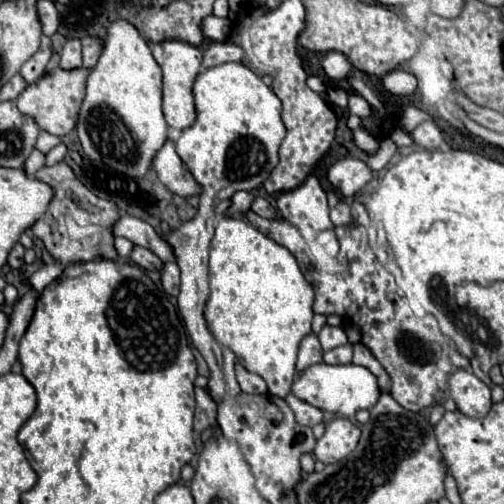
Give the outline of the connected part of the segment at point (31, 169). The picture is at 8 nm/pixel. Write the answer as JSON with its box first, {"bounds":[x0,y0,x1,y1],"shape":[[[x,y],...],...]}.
{"bounds":[24,150,44,176],"shape":[[[34,150],[30,156],[28,156],[28,160],[26,160],[26,164],[24,164],[24,172],[28,174],[28,176],[34,176],[36,174],[36,170],[40,170],[42,166],[44,166],[44,154],[42,152],[38,152],[38,150]]]}

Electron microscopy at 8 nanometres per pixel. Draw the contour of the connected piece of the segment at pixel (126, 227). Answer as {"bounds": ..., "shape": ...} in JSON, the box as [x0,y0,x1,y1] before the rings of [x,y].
{"bounds":[112,214,166,260],"shape":[[[128,214],[120,216],[120,220],[116,220],[114,228],[112,228],[114,236],[124,236],[128,238],[132,244],[142,246],[152,250],[160,260],[166,260],[166,242],[154,232],[154,228],[150,224],[146,224],[140,218],[132,218]]]}

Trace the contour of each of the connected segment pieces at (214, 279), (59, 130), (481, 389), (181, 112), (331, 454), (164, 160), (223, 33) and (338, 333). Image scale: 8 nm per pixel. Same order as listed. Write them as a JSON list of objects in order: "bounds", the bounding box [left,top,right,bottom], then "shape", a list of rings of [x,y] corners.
[{"bounds":[204,216,314,398],"shape":[[[226,216],[216,226],[210,244],[208,270],[210,270],[210,296],[204,308],[204,318],[208,322],[210,332],[224,348],[230,348],[236,354],[238,362],[248,372],[254,372],[266,380],[270,394],[278,398],[286,398],[290,394],[290,384],[296,378],[298,344],[306,334],[312,332],[310,322],[314,316],[312,312],[314,290],[304,280],[296,264],[296,258],[290,254],[288,248],[264,236],[248,222]]]},{"bounds":[16,68,90,138],"shape":[[[56,68],[56,70],[48,72],[38,82],[34,82],[34,86],[30,84],[20,94],[20,98],[16,100],[20,114],[34,118],[34,122],[38,124],[40,130],[46,130],[50,134],[56,134],[58,138],[64,138],[76,126],[78,110],[84,100],[84,84],[86,84],[88,74],[90,74],[90,70],[86,70],[86,68],[76,68],[76,70]]]},{"bounds":[450,368,492,418],"shape":[[[462,368],[450,376],[450,396],[456,402],[456,408],[472,418],[482,418],[492,406],[490,388],[470,370]]]},{"bounds":[152,40,202,130],"shape":[[[164,40],[152,46],[152,54],[162,68],[164,74],[164,102],[162,102],[162,112],[166,118],[166,124],[176,130],[184,130],[192,126],[196,120],[196,110],[192,102],[192,80],[200,72],[200,60],[202,60],[202,50],[198,46],[192,46],[182,40]]]},{"bounds":[314,418,360,464],"shape":[[[334,418],[326,424],[324,436],[314,446],[314,456],[324,462],[332,464],[344,460],[360,440],[360,426],[356,426],[348,418]]]},{"bounds":[152,140,200,196],"shape":[[[166,140],[164,146],[156,152],[152,162],[160,182],[168,186],[178,196],[192,196],[200,194],[200,186],[194,182],[192,174],[186,170],[186,166],[180,162],[180,156],[174,150],[174,142]]]},{"bounds":[200,16,230,42],"shape":[[[216,16],[204,18],[204,22],[200,26],[202,26],[202,36],[206,40],[214,40],[214,42],[224,42],[230,32],[230,22],[216,18]]]},{"bounds":[318,326,348,350],"shape":[[[324,326],[318,334],[318,340],[322,344],[322,350],[332,350],[336,346],[348,344],[348,338],[346,338],[344,330],[342,328],[332,328],[332,326]]]}]

